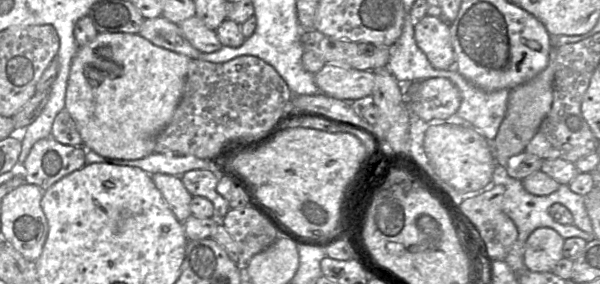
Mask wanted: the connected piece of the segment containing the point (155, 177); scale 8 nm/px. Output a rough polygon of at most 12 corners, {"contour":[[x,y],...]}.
{"contour":[[149,175],[178,221],[191,216],[192,195],[180,176]]}

